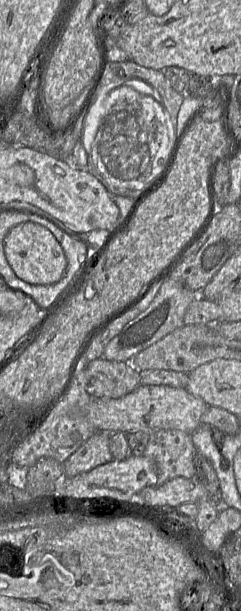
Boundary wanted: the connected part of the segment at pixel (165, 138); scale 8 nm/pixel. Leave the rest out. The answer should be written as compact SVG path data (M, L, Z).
M132 60L122 62L108 61L105 71L103 73L101 82L99 84L96 96L89 107L84 117L83 130L81 134L81 142L88 154L88 170L93 174L107 189L110 193L116 195L123 195L132 197L135 200L146 190L151 188L158 178L163 174L170 157L173 153L174 145L179 132L176 134L177 117L180 107L185 99L183 93L176 91L169 81L166 79L161 70L152 69L137 64Z

